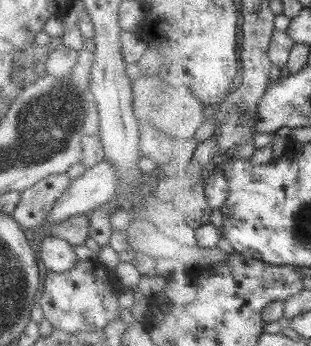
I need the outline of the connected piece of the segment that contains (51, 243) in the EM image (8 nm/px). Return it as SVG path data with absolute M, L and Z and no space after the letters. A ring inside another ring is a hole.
M49 235L36 246L39 248L36 250L37 257L47 271L62 273L78 261L73 247L61 238Z

